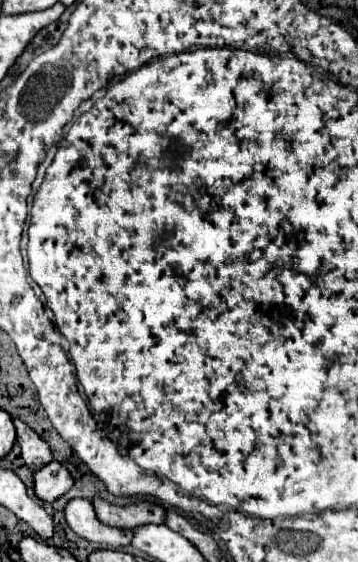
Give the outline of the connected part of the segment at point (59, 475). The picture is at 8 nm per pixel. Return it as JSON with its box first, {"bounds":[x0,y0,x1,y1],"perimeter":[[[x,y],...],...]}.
{"bounds":[34,461,74,503],"perimeter":[[[58,461],[48,463],[34,475],[36,497],[46,503],[52,503],[52,501],[60,499],[62,495],[66,495],[72,489],[72,485],[74,485],[72,475]]]}

